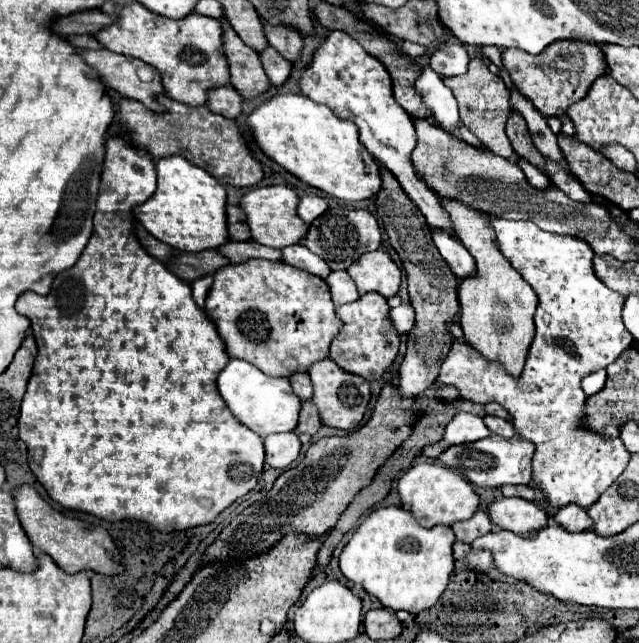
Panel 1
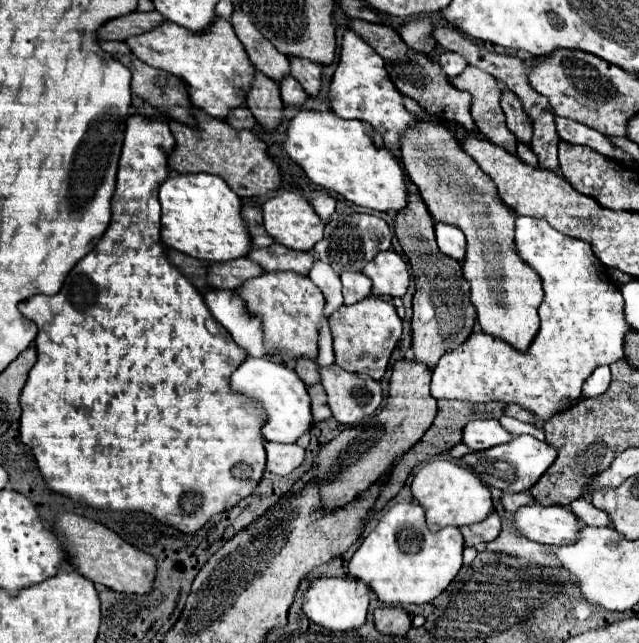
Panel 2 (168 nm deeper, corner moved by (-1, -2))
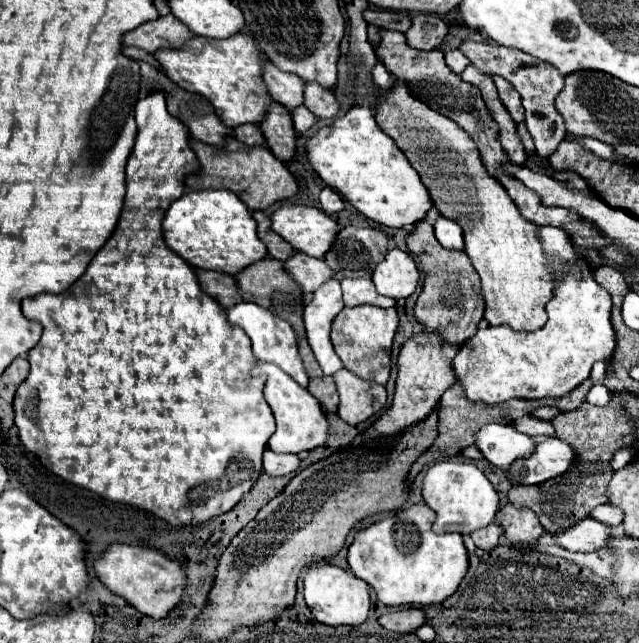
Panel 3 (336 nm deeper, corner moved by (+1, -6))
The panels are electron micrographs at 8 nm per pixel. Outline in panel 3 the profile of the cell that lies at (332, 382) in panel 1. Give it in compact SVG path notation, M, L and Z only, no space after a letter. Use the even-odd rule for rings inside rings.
M341 369L333 375L341 403L339 403L339 417L349 425L357 425L373 417L381 411L387 403L385 387L365 381L355 373Z

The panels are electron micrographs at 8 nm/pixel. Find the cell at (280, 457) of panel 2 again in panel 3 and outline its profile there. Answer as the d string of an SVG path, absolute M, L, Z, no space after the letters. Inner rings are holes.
M265 449L263 453L263 471L273 477L281 477L297 471L299 463L301 461L297 455L279 455L279 453L273 453L271 449Z

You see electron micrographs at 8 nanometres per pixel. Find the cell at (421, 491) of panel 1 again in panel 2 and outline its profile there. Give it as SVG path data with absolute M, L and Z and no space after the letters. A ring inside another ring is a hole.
M435 459L425 463L417 475L411 481L411 495L413 501L419 503L425 509L425 519L429 531L439 531L447 525L471 525L481 519L485 519L491 513L491 493L489 489L481 483L481 479L449 459Z

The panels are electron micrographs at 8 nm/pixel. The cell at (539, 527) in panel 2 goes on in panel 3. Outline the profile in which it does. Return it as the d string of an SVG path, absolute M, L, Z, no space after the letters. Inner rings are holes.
M583 519L583 523L577 523L575 527L569 527L567 531L553 535L555 543L565 547L567 551L581 551L581 553L593 553L597 549L603 549L609 543L611 527L603 525L597 519Z

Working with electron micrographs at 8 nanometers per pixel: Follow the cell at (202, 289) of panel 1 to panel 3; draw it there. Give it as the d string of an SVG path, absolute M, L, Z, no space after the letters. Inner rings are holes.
M239 303L239 305L233 305L227 309L227 317L233 325L241 327L251 343L253 343L253 353L259 361L267 361L267 363L275 363L279 365L287 375L291 375L299 385L307 387L309 383L309 377L305 373L305 367L303 367L303 361L299 357L299 351L297 351L297 337L293 333L293 327L289 325L289 321L285 321L283 317L279 319L279 315L271 313L271 309L263 309L255 303Z

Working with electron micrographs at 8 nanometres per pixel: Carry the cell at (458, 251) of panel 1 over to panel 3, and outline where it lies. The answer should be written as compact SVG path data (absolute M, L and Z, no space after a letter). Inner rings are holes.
M439 215L439 219L435 221L433 227L435 227L437 241L445 249L459 249L459 251L463 249L463 245L465 245L465 241L463 241L463 229L455 221Z

